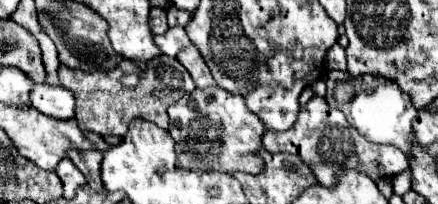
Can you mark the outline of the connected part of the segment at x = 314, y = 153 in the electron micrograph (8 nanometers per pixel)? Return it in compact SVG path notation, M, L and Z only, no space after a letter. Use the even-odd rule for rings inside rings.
M314 96L306 106L300 106L298 120L290 130L284 132L266 132L262 138L262 144L268 152L290 152L302 158L304 164L310 166L316 180L322 186L334 186L336 184L336 172L340 168L358 168L370 176L378 176L380 164L386 162L386 176L396 176L408 168L408 156L394 146L382 146L368 142L362 134L358 134L356 128L348 124L344 114L336 108L330 108L324 98Z

